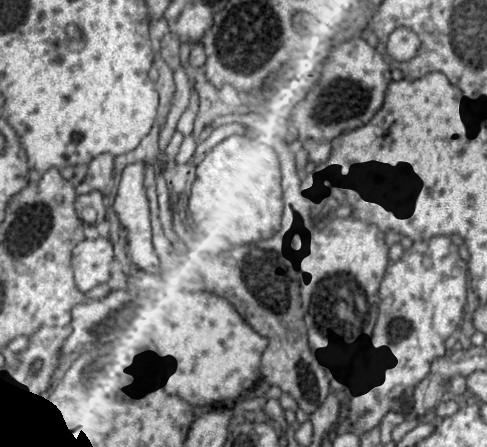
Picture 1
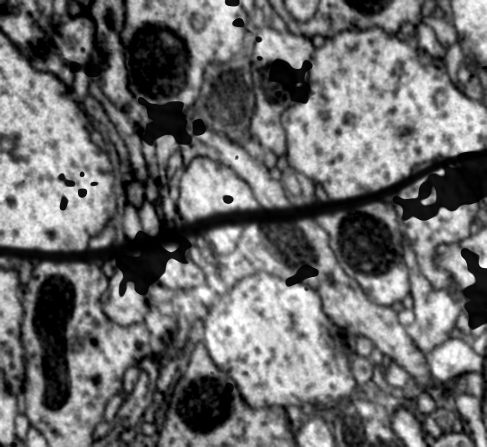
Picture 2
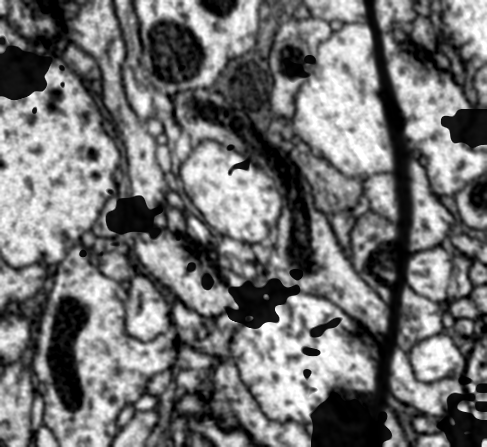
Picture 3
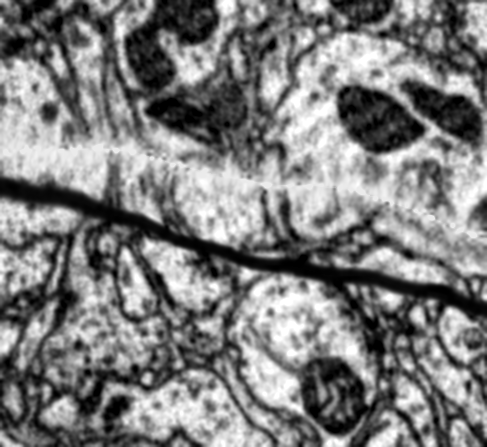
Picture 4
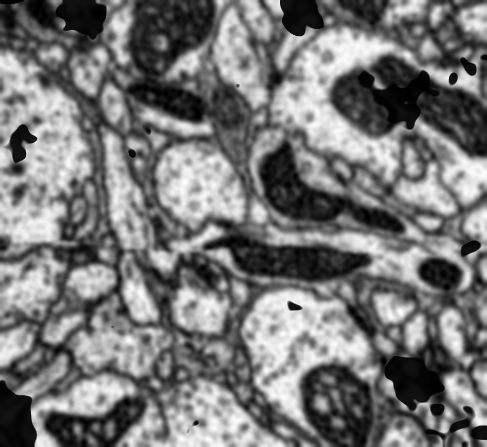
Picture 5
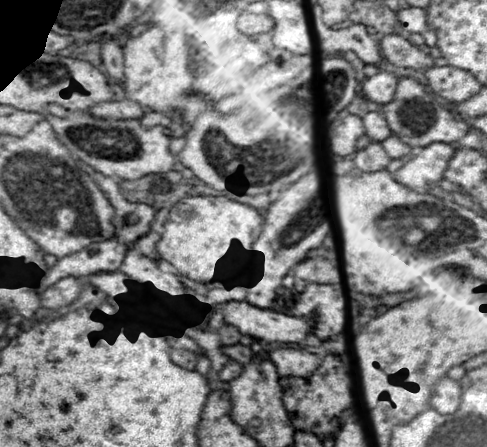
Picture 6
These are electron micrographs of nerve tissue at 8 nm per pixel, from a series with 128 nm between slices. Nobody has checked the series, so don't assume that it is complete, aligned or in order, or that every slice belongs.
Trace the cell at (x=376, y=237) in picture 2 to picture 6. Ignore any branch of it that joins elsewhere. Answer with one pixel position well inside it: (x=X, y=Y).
(x=348, y=131)

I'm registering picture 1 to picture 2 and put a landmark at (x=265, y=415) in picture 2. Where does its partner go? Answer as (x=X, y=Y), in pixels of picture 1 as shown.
(x=170, y=407)

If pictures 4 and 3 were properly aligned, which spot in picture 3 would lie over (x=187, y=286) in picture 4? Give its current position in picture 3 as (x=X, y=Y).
(x=201, y=299)

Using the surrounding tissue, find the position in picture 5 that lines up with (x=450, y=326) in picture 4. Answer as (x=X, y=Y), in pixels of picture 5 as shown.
(x=453, y=341)

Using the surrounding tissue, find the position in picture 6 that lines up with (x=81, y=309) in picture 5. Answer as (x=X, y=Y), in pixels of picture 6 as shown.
(x=276, y=419)

